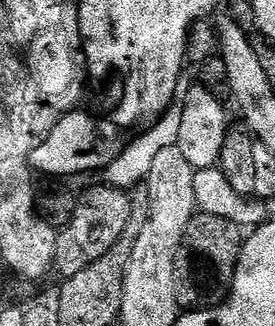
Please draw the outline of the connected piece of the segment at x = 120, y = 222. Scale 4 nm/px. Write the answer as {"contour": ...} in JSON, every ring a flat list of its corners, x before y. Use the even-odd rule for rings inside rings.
{"contour":[[97,184,88,190,84,198,88,203,77,205,74,216,56,236,55,269,60,269,61,279,72,278,78,272,90,268,94,260,102,260,102,256,113,253,120,242,120,237,128,230,128,221,132,218,132,202,129,195,115,186]]}

